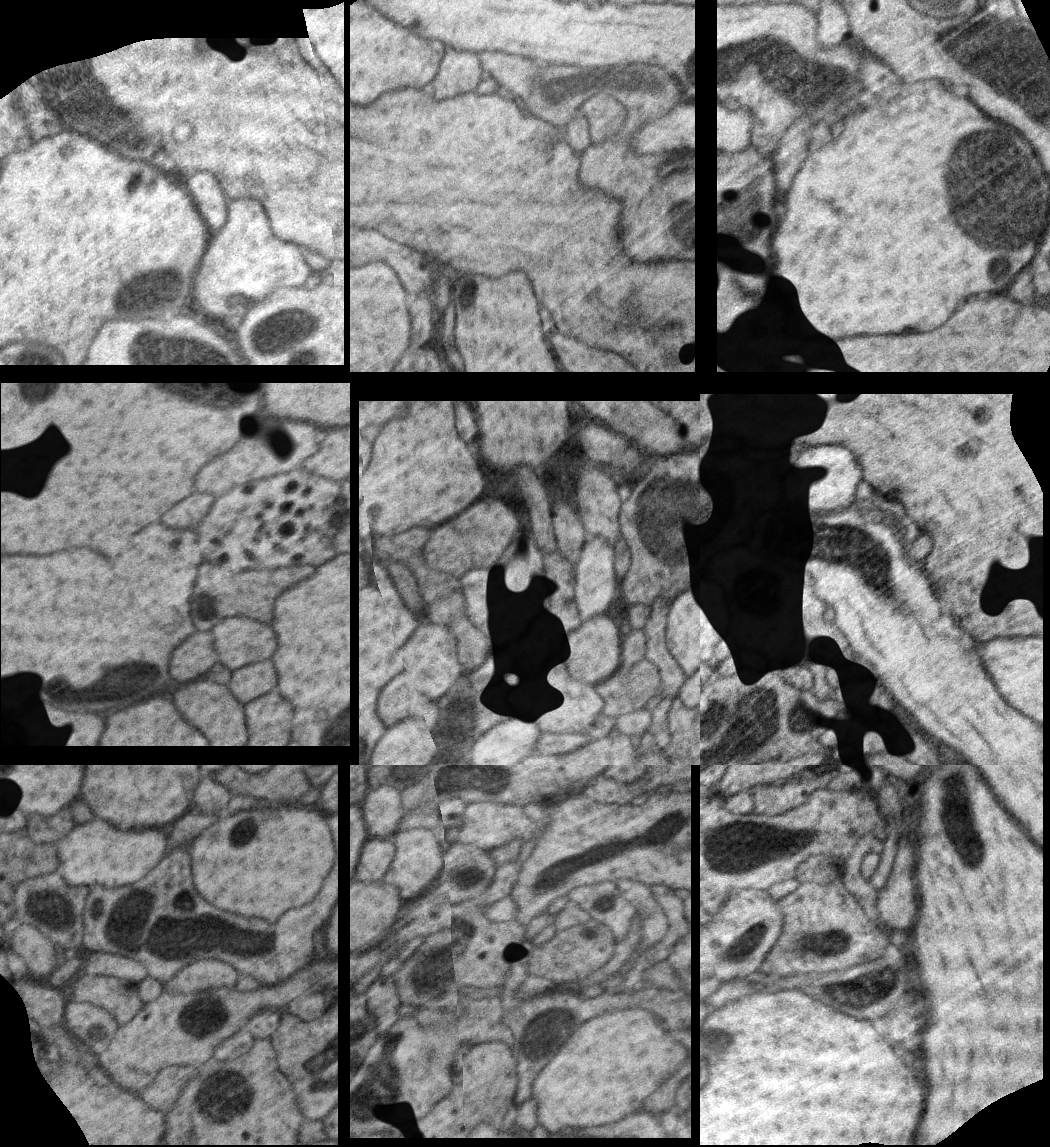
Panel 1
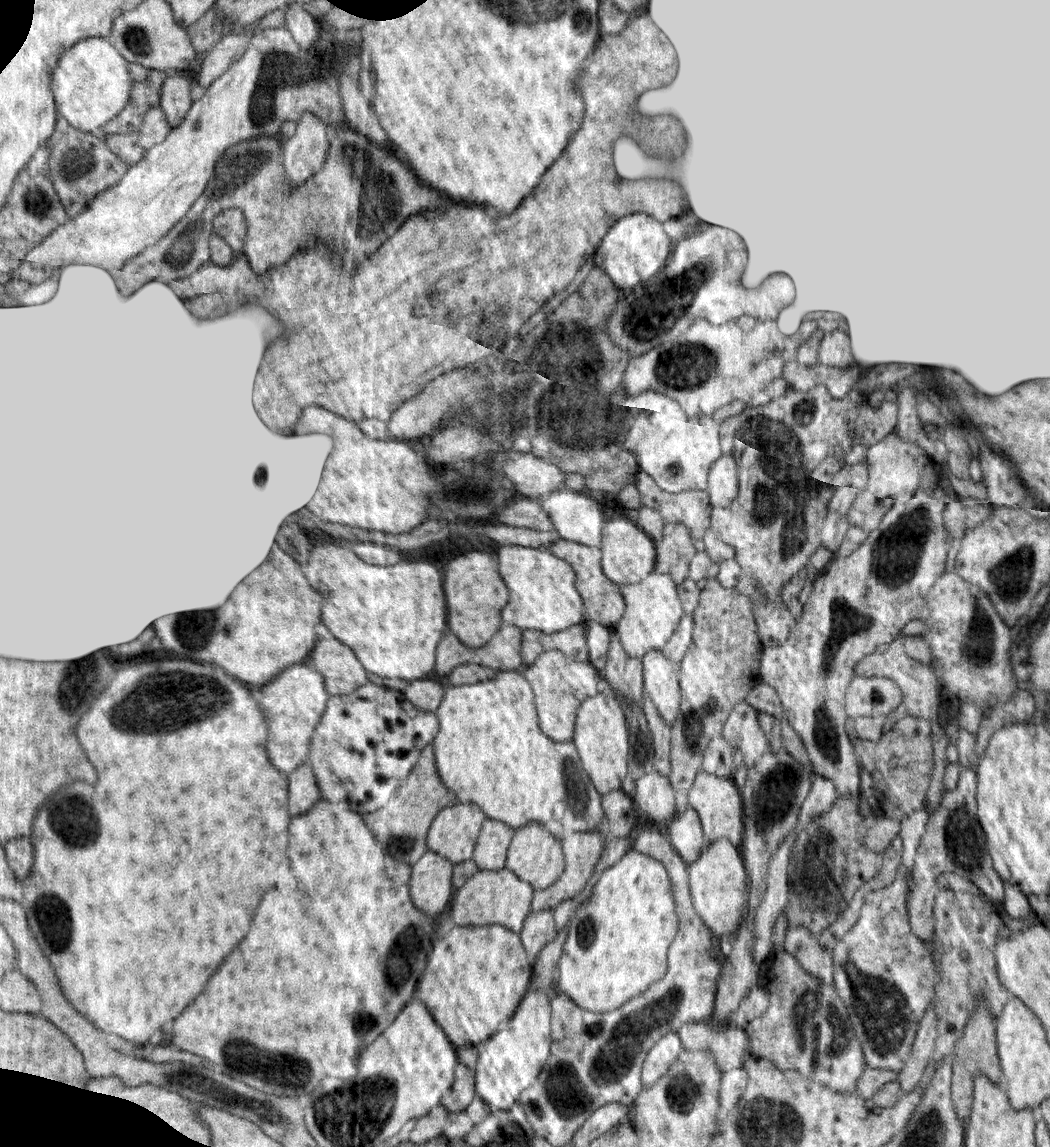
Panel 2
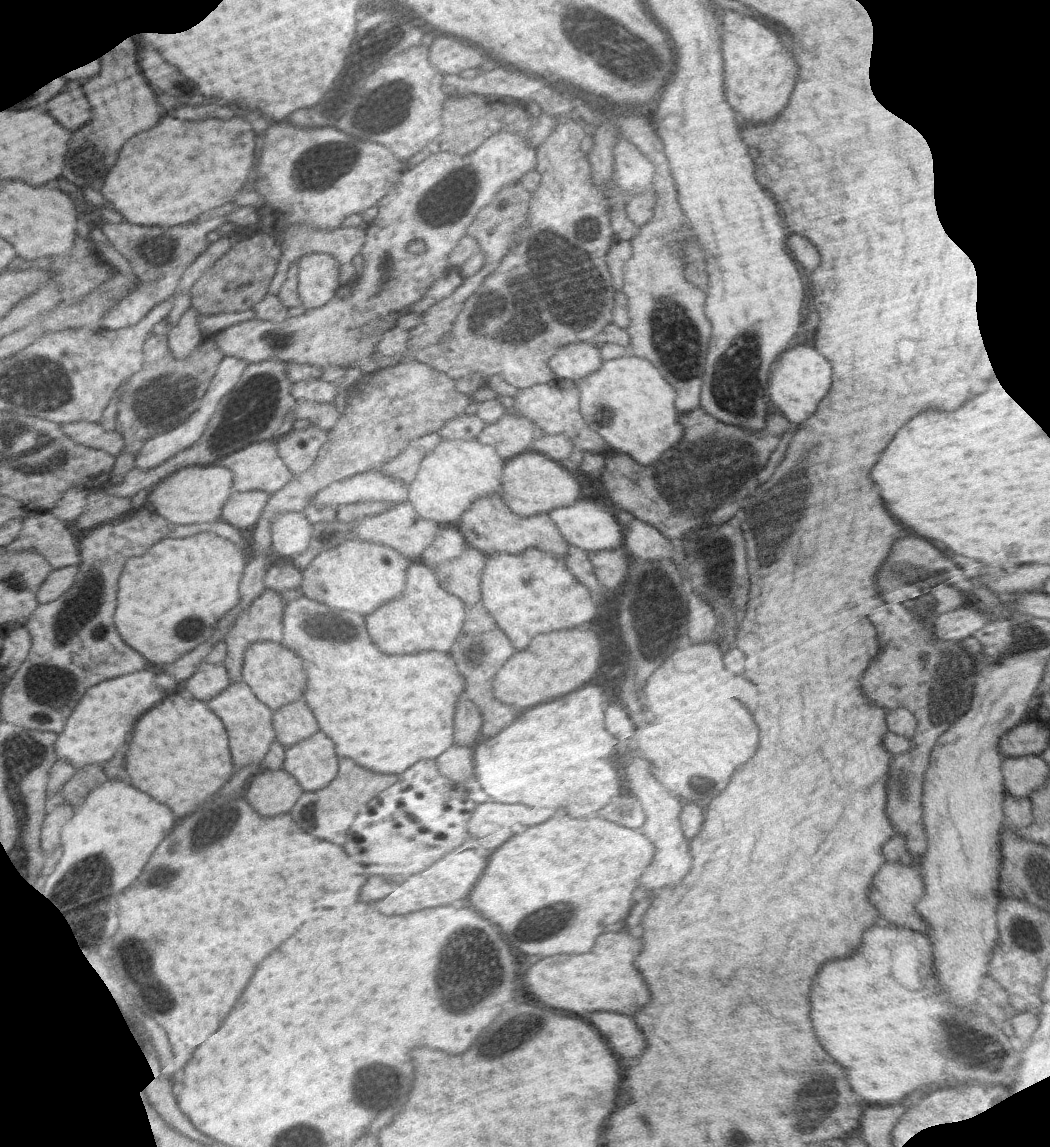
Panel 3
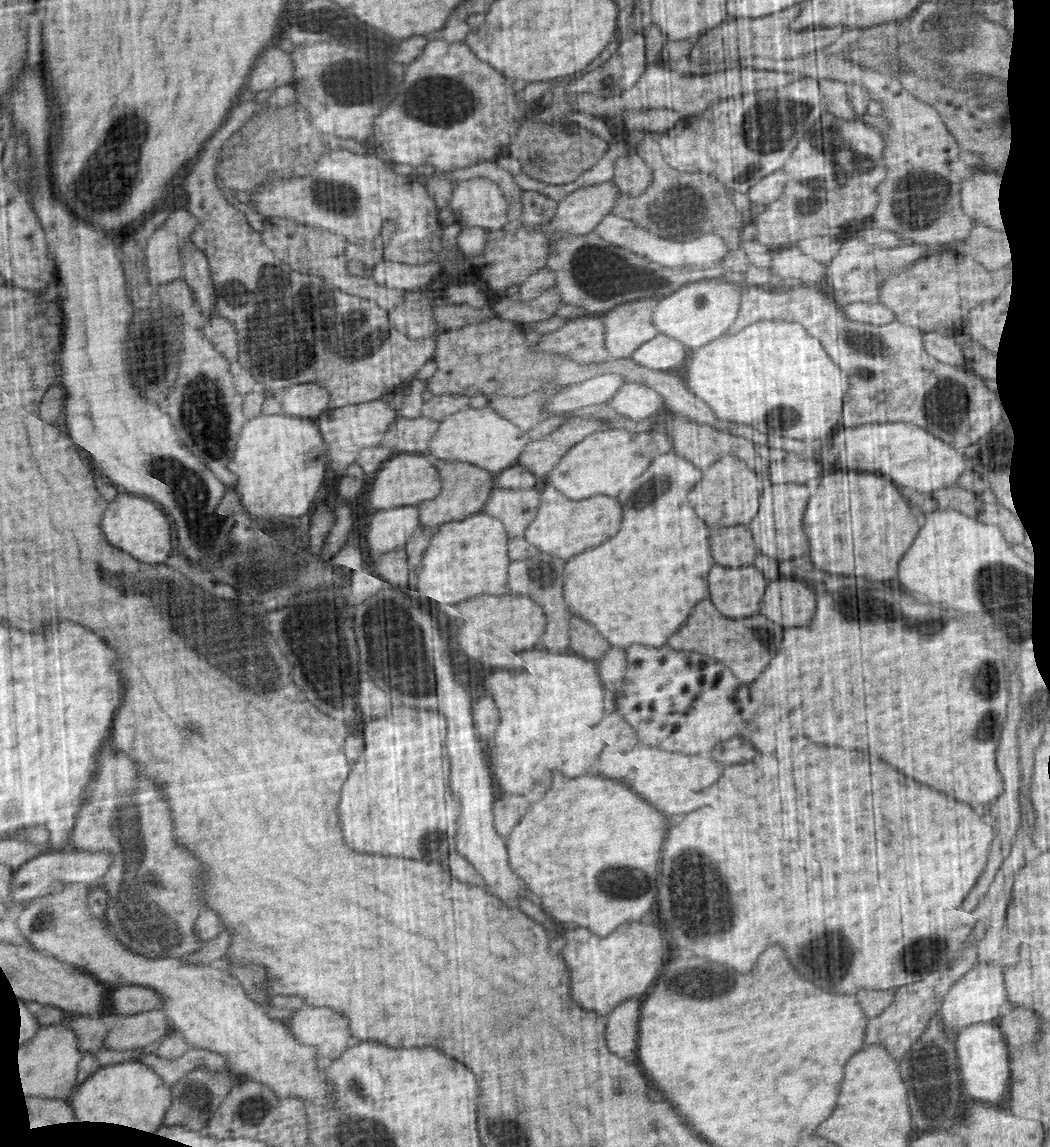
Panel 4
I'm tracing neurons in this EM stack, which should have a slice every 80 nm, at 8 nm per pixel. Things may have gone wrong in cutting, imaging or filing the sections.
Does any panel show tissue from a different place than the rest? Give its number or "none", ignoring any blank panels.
none

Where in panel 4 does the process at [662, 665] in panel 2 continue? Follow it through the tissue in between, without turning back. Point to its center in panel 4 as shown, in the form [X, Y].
[601, 389]

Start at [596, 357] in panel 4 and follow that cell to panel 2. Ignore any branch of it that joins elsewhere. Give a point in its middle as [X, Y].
[717, 757]

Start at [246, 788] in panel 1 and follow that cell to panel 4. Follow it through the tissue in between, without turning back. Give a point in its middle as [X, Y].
[701, 445]

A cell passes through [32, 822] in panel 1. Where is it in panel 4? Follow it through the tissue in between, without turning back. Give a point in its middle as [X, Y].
[954, 497]

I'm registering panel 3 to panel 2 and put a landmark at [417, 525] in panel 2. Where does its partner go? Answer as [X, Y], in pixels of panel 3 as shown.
[641, 677]

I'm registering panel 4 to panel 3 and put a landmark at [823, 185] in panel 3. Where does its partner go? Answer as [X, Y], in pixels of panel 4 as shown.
[8, 356]

